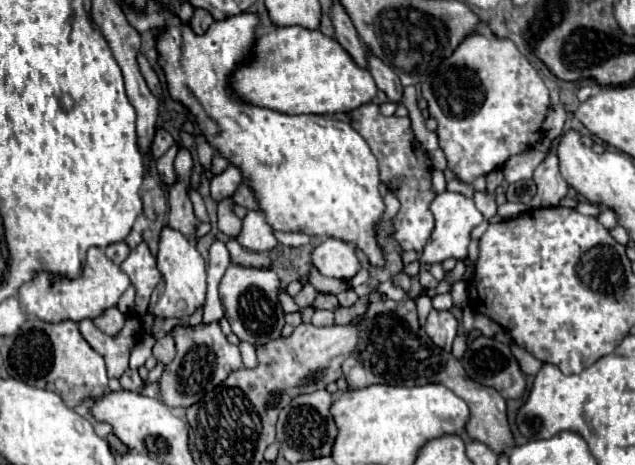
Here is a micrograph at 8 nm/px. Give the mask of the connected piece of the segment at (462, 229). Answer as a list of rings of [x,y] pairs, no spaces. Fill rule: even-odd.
[[[445,190],[443,194],[435,196],[435,200],[431,202],[431,212],[433,212],[433,218],[435,218],[435,228],[433,228],[433,234],[427,242],[427,246],[423,248],[423,254],[421,254],[421,262],[425,264],[435,264],[435,262],[443,262],[447,258],[465,258],[467,256],[467,246],[469,246],[469,234],[471,230],[483,222],[483,214],[475,208],[473,200],[459,194],[459,192],[449,192]]]

